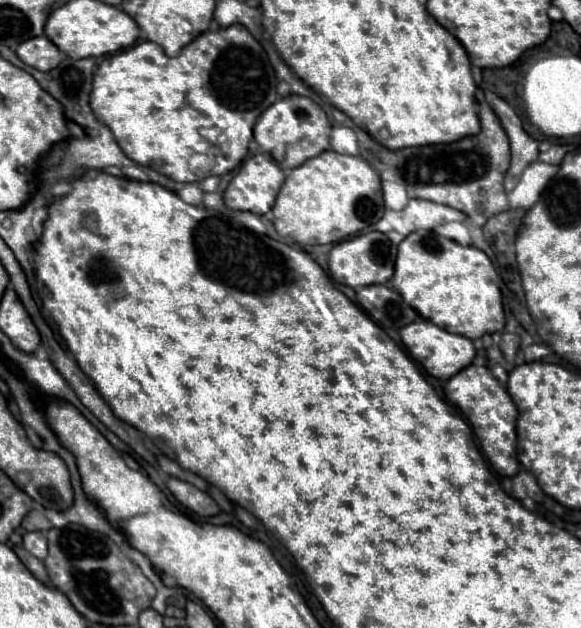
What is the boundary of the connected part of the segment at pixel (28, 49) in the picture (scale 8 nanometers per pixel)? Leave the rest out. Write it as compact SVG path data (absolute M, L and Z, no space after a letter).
M33 37L33 39L27 39L23 41L19 47L17 47L17 57L29 65L29 67L35 67L39 71L49 71L49 69L55 69L63 55L61 51L45 37Z

